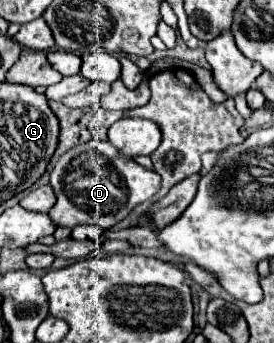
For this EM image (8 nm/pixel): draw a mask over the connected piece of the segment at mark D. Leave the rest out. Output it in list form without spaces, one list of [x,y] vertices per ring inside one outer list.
[[[88,141],[72,147],[58,159],[50,173],[50,185],[58,197],[50,209],[56,225],[76,227],[80,223],[94,223],[106,231],[160,189],[160,175],[144,169],[134,159],[126,159],[110,141]]]

